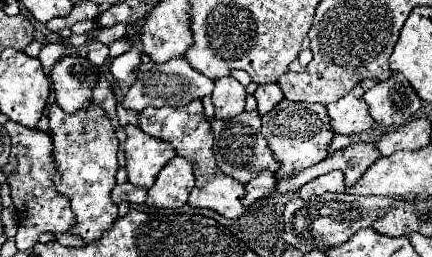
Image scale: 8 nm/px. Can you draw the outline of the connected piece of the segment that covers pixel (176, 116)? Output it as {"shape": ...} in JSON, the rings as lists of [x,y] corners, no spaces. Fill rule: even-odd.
{"shape":[[[196,99],[184,107],[160,107],[160,109],[148,107],[148,109],[140,111],[140,129],[156,139],[170,143],[174,147],[176,155],[180,155],[192,163],[196,185],[188,197],[190,207],[208,207],[228,219],[234,219],[244,211],[240,201],[242,201],[246,189],[240,181],[220,173],[216,159],[214,159],[214,153],[212,153],[210,125],[208,125],[208,119],[204,117],[204,109],[202,109],[200,99]]]}

